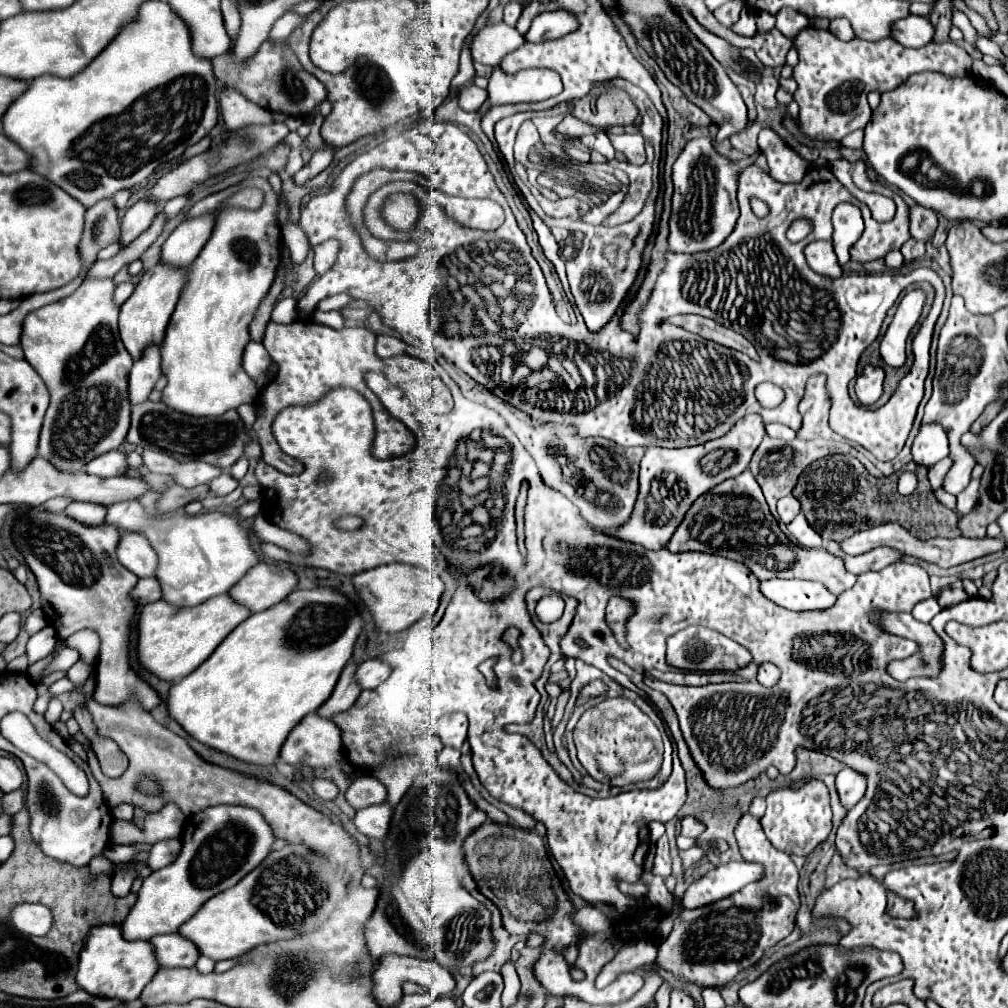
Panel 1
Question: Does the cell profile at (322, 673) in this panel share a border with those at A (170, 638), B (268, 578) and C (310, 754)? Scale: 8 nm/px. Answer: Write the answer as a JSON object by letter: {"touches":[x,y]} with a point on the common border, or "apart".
{"A":{"touches":[212,652]},"B":{"touches":[275,603]},"C":{"touches":[291,729]}}

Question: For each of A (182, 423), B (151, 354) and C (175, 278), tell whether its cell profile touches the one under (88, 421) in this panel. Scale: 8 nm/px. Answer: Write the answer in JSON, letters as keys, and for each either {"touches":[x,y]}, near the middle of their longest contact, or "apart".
{"A":{"touches":[129,422]},"B":{"touches":[127,384]},"C":{"touches":[120,336]}}

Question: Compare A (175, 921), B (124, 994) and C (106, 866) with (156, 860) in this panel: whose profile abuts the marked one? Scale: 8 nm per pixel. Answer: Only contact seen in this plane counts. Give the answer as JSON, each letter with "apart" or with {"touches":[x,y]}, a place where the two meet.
{"A":{"touches":[175,859]},"B":"apart","C":"apart"}

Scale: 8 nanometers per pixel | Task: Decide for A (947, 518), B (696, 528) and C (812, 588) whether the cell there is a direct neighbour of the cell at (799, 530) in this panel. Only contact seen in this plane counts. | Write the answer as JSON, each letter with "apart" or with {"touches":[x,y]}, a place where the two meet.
{"A":{"touches":[812,527]},"B":{"touches":[802,546]},"C":"apart"}

